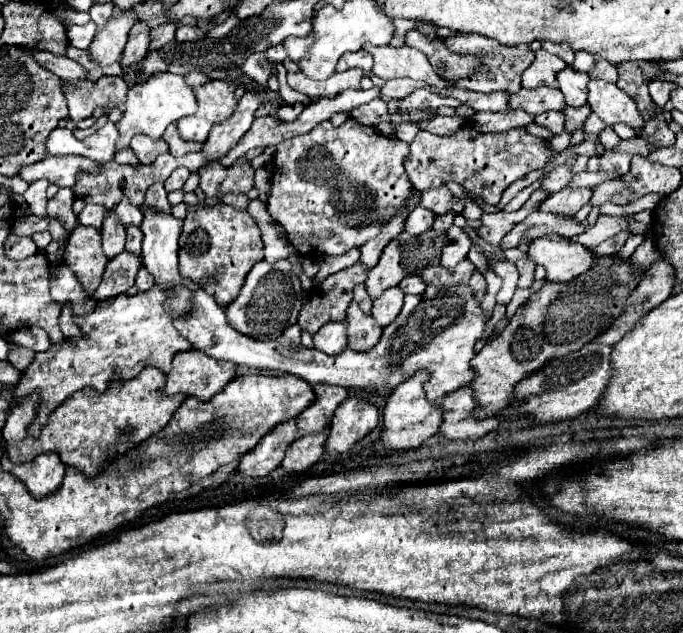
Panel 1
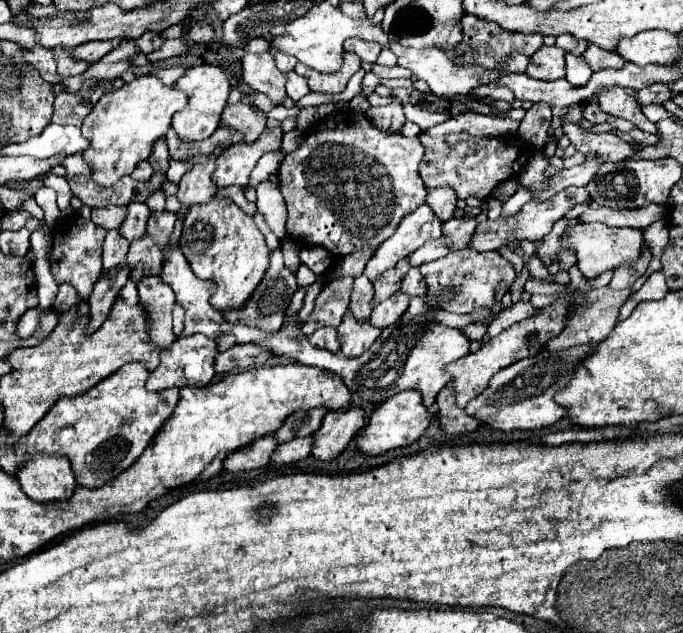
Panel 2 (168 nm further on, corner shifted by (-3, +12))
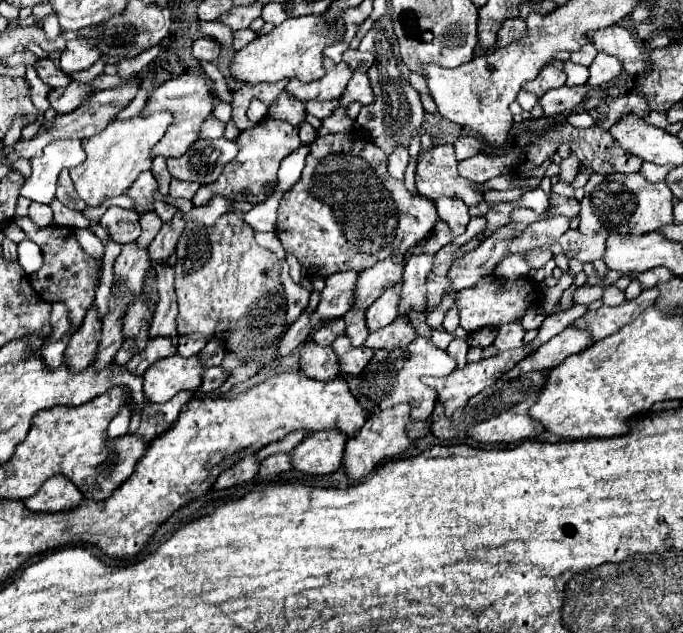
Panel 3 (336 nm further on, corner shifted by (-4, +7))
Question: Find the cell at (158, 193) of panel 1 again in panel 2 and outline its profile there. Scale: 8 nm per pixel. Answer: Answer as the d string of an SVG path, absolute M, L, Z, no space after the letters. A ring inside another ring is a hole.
M153 212L147 224L147 234L153 236L153 240L157 240L157 244L161 248L165 248L165 244L169 242L169 236L173 232L177 216L171 212Z

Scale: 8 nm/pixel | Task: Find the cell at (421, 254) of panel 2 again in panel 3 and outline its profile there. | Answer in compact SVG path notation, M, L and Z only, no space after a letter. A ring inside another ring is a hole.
M422 253L408 259L404 267L404 287L402 287L402 301L398 307L400 315L406 315L410 309L424 311L426 305L426 273L432 269L436 255Z

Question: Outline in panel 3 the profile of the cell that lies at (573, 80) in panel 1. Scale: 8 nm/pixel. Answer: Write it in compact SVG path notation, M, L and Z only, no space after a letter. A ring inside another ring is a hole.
M564 61L562 63L562 69L568 75L568 79L566 79L566 85L568 87L586 85L586 81L588 81L588 69L586 67L582 67L578 63L572 63L572 61Z

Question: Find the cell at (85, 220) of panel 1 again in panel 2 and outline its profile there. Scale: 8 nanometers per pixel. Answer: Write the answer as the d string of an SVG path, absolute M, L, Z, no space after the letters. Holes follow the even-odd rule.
M105 206L105 208L93 208L91 214L93 224L105 228L105 230L119 230L125 220L125 206Z

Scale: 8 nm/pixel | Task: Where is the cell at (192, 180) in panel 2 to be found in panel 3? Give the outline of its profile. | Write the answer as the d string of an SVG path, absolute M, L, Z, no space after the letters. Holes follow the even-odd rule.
M178 209L176 215L162 225L160 233L150 243L150 247L148 247L150 249L150 261L166 261L172 255L176 241L184 229L184 223L186 223L184 213Z

